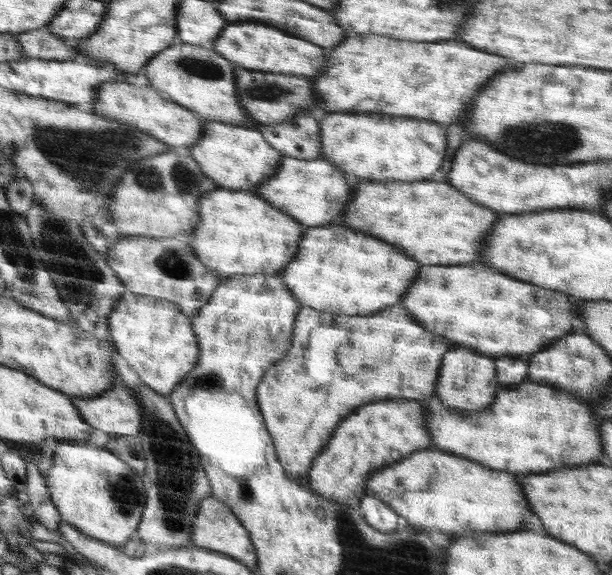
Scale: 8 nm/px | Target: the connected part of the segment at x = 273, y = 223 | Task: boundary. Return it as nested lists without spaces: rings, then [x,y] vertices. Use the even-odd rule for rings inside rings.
[[[219,188],[203,195],[199,201],[199,220],[196,228],[184,238],[191,243],[198,260],[226,279],[234,275],[278,274],[299,253],[306,227],[285,212],[273,208],[267,199],[259,198],[250,189],[231,190]]]

